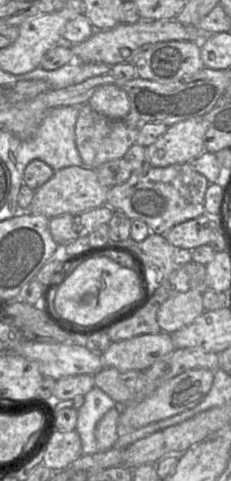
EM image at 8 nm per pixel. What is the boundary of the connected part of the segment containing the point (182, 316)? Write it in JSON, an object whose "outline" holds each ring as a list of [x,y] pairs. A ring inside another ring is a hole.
{"outline":[[[188,290],[170,297],[160,306],[157,322],[162,332],[172,334],[191,324],[204,311],[202,293]]]}

